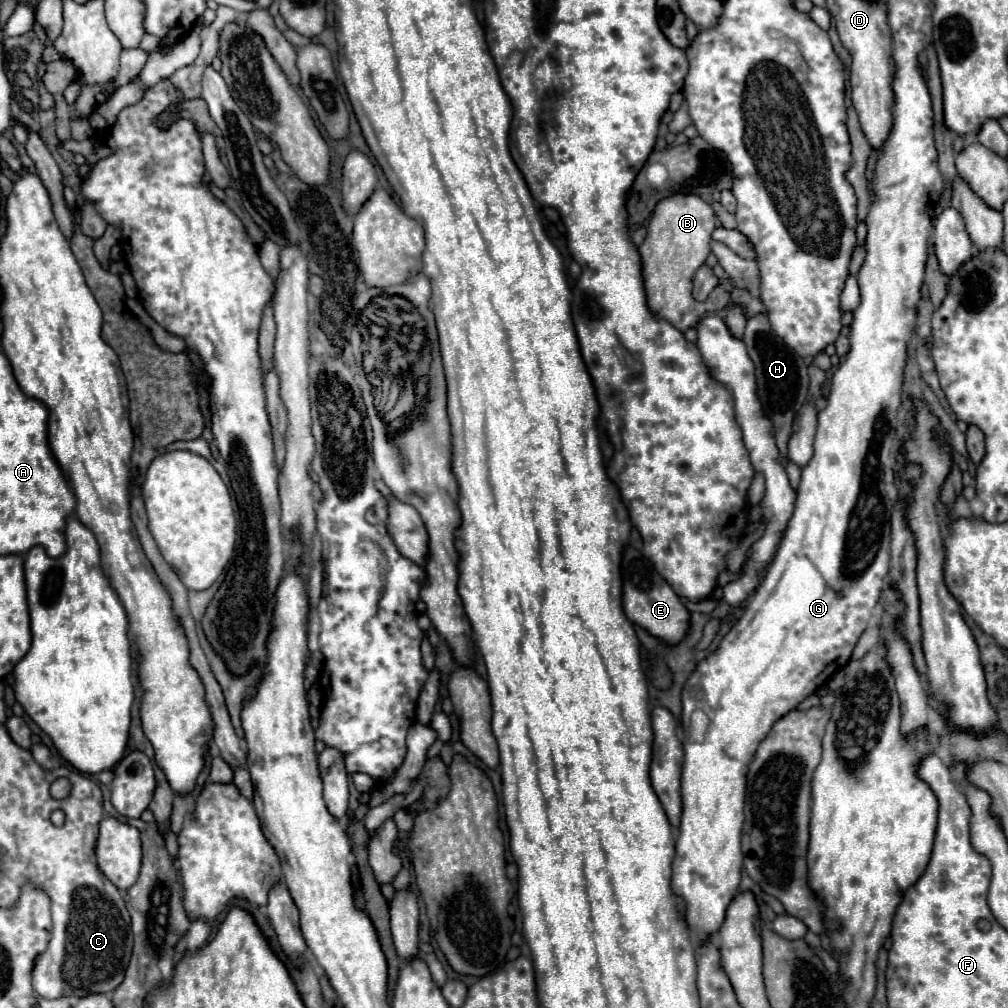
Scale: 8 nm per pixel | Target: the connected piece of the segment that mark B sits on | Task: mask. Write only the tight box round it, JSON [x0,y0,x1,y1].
[638,194,716,330]

